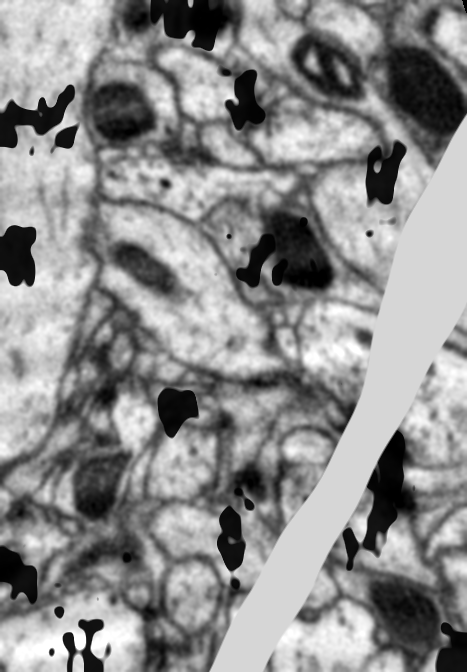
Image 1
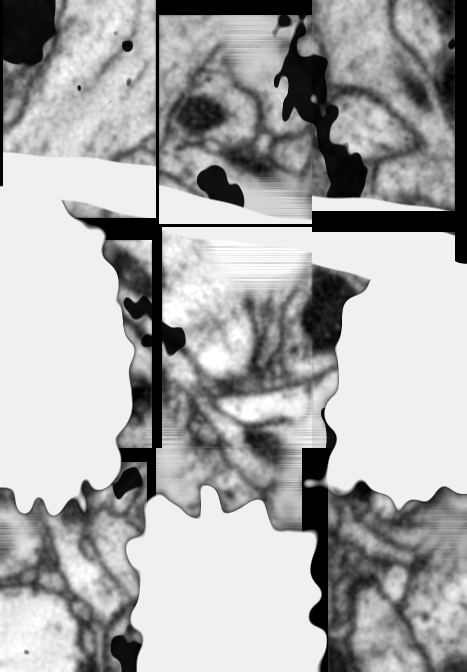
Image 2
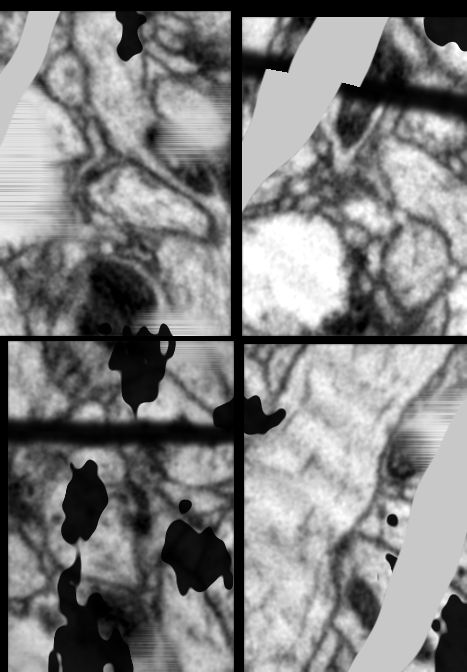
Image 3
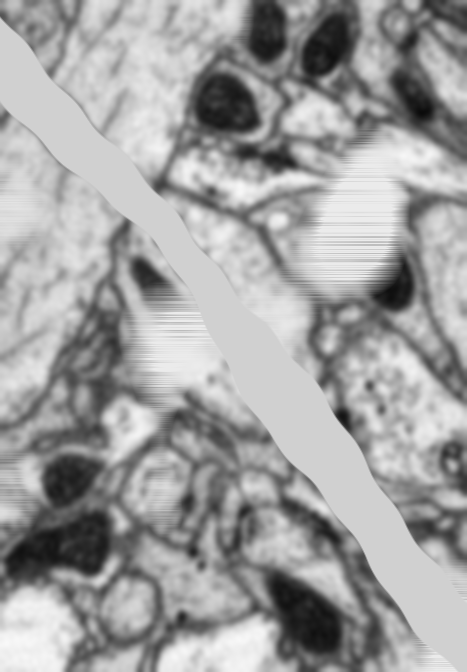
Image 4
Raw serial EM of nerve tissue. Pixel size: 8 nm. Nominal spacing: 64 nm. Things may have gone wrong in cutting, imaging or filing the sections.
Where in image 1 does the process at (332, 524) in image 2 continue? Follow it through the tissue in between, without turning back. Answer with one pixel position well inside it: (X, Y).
(308, 446)

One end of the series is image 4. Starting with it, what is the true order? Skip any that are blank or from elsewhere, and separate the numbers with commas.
4, 1, 3, 2

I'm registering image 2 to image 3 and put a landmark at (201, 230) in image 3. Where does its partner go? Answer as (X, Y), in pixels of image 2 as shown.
(419, 151)

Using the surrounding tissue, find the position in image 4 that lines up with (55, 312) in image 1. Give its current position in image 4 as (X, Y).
(62, 290)

